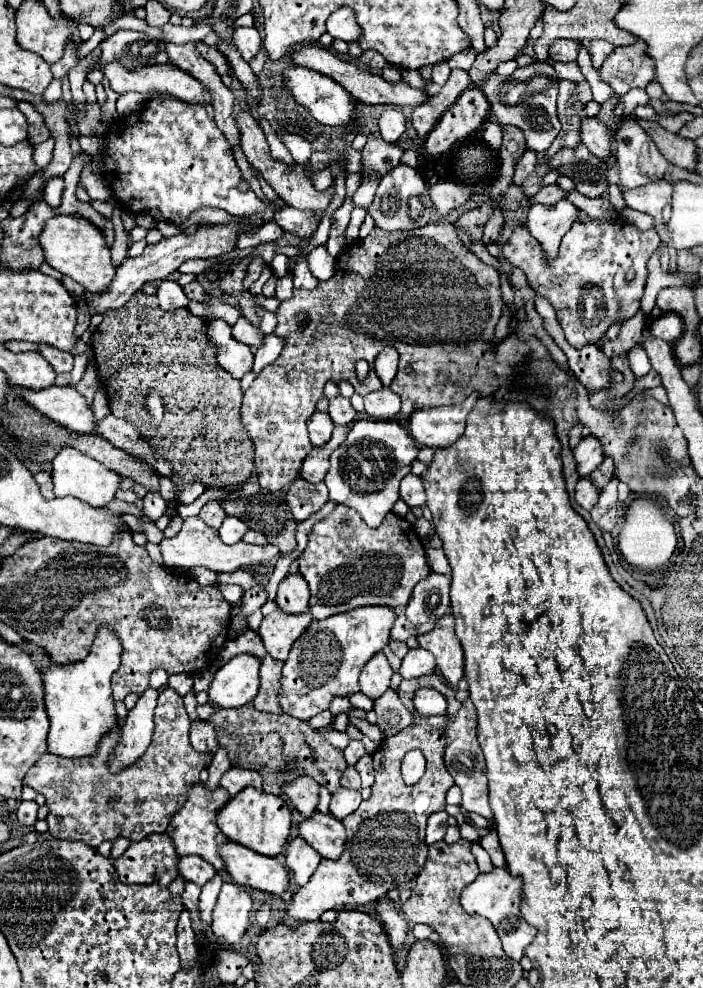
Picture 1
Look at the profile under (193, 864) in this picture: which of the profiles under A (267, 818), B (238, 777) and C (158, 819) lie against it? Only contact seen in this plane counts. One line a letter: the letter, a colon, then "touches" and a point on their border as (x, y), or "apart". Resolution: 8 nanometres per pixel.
A: apart
B: apart
C: apart

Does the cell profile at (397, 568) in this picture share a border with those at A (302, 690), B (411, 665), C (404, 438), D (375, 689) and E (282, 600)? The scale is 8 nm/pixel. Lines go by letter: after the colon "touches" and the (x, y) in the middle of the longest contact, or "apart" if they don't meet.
A: touches (355, 609)
B: apart
C: touches (361, 515)
D: apart
E: touches (308, 589)

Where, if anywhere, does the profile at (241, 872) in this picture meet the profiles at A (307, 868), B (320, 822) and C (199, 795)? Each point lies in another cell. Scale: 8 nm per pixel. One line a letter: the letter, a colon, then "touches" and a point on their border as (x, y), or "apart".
A: touches (288, 871)
B: apart
C: touches (221, 855)

